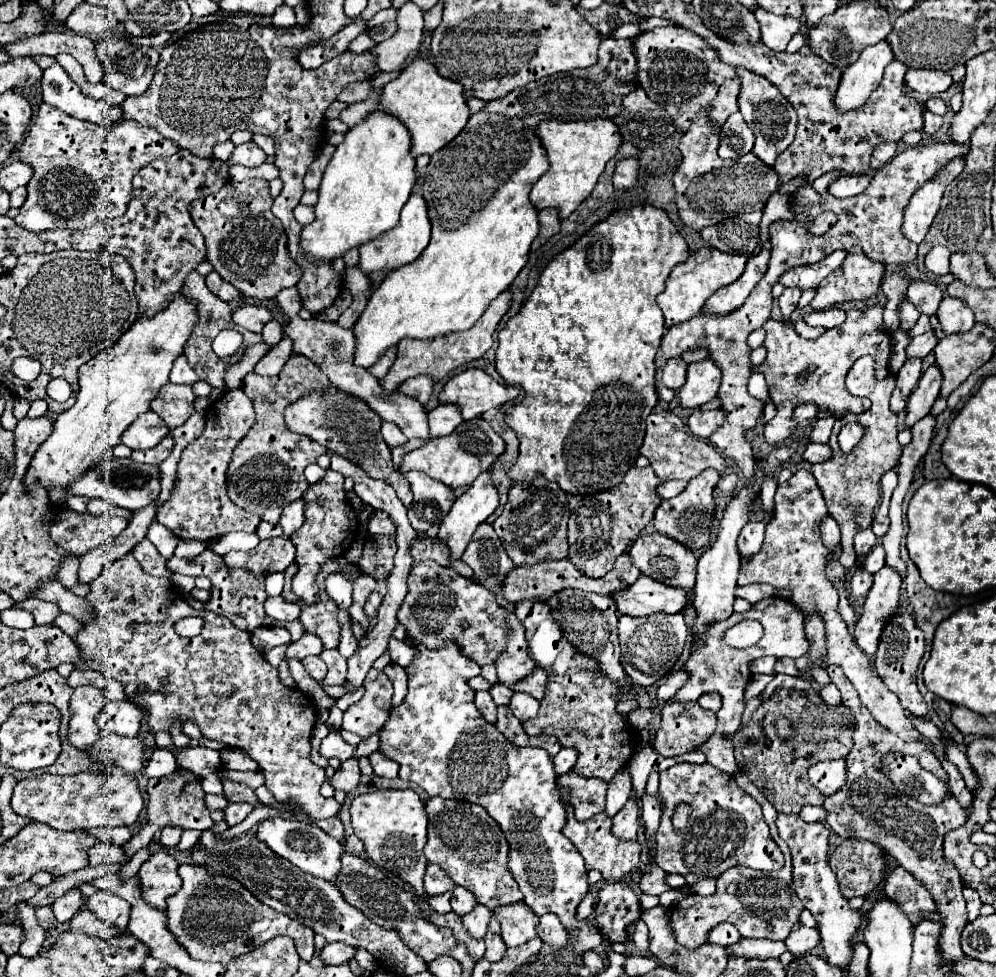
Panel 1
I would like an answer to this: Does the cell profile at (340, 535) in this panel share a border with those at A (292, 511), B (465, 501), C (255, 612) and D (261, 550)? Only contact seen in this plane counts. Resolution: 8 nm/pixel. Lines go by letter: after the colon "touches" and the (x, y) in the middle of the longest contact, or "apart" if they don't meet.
A: touches (303, 518)
B: apart
C: apart
D: touches (295, 548)

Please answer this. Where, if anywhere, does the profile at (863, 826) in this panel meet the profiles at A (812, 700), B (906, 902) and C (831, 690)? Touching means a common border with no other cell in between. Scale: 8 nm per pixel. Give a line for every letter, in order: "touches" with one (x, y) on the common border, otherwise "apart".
A: touches (853, 726)
B: touches (920, 882)
C: touches (838, 690)

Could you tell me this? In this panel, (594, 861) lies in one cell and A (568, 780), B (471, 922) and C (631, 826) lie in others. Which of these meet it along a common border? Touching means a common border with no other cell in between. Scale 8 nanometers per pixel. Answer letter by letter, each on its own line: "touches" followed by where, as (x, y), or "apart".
A: touches (573, 808)
B: apart
C: touches (617, 836)

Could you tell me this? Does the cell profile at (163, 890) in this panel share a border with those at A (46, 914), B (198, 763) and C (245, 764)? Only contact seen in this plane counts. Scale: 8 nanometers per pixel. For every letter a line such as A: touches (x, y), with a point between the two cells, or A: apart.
A: apart
B: apart
C: apart

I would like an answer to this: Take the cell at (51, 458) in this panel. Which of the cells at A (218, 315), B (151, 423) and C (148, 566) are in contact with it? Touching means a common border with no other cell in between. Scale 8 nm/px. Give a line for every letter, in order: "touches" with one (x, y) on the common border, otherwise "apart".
A: touches (197, 317)
B: touches (132, 423)
C: apart

